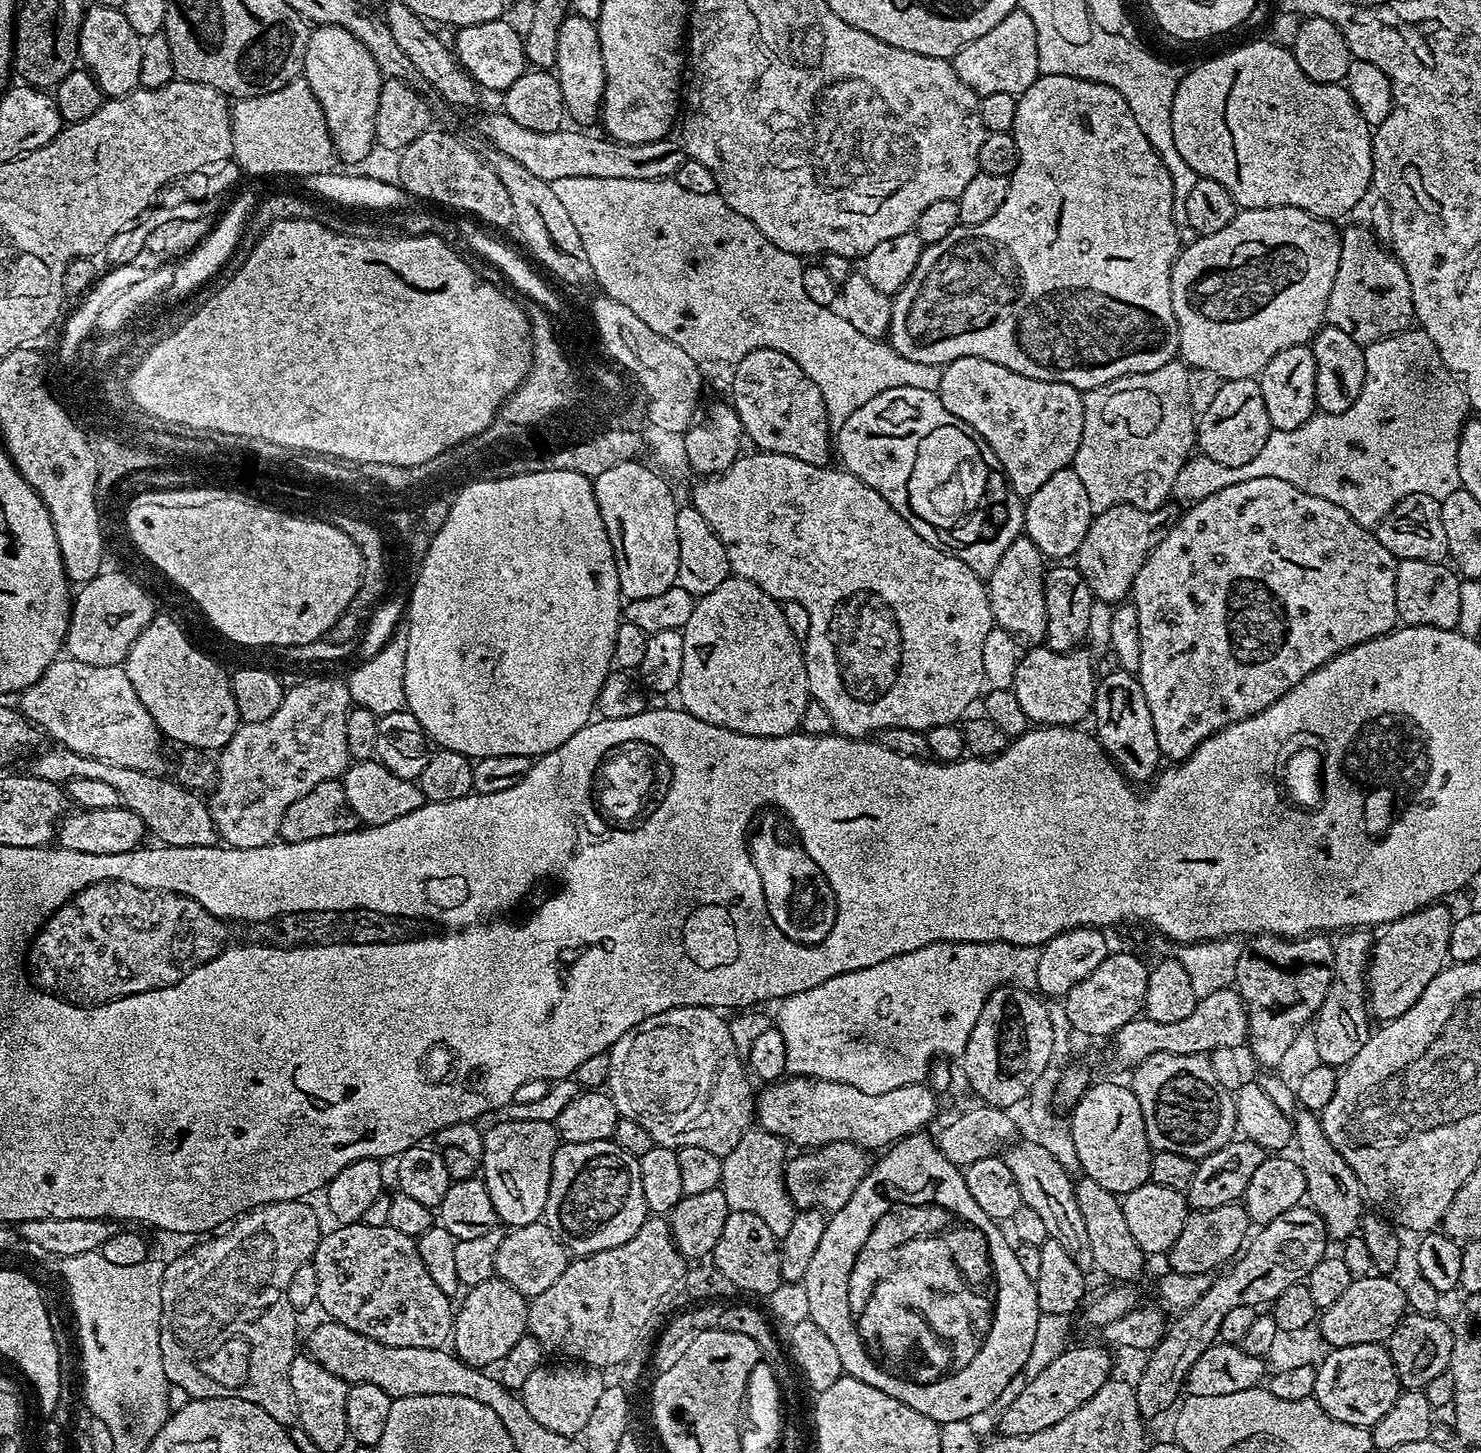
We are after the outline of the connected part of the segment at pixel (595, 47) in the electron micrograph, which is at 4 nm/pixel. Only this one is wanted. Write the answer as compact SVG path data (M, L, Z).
M567 15L558 30L557 56L554 75L562 86L564 111L567 119L576 126L592 126L601 119L604 103L604 63L602 42L598 38L596 21L581 16Z

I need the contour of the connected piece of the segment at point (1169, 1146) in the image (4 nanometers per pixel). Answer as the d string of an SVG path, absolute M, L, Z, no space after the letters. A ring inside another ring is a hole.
M1154 1054L1131 1076L1130 1087L1138 1098L1148 1146L1153 1152L1182 1154L1199 1162L1237 1135L1236 1101L1218 1082L1207 1055Z

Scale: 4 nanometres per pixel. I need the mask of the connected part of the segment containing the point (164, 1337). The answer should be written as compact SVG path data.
M303 1199L263 1204L245 1212L224 1230L229 1232L221 1231L216 1234L221 1236L201 1239L204 1240L201 1244L164 1264L160 1357L162 1370L171 1387L181 1388L188 1398L194 1400L238 1398L254 1402L254 1406L262 1406L274 1422L285 1426L297 1423L296 1403L288 1375L290 1362L294 1362L298 1354L298 1312L290 1306L288 1291L294 1270L311 1261L322 1235L320 1216L308 1203Z

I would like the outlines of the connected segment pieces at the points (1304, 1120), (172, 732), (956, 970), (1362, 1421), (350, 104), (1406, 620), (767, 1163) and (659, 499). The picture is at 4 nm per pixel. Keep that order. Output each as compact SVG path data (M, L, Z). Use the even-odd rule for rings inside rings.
M1307 1110L1297 1111L1294 1116L1294 1148L1300 1151L1298 1163L1306 1178L1306 1200L1324 1220L1328 1235L1333 1241L1343 1242L1361 1231L1366 1215L1366 1197L1360 1187L1354 1170L1334 1150L1330 1138L1326 1138L1317 1113Z
M172 616L152 617L146 630L138 634L122 667L161 733L184 748L219 750L230 742L242 723L229 673L224 673L202 649L195 648Z
M995 940L993 944L975 944L974 942L934 942L922 946L922 950L910 950L906 954L898 954L886 962L878 962L878 966L866 966L862 970L854 970L846 974L838 974L810 990L802 990L793 996L785 996L779 1001L774 1026L786 1041L786 1066L792 1076L810 1076L813 1080L833 1080L854 1086L858 1090L866 1090L866 1094L886 1094L886 1090L898 1090L898 1086L922 1084L928 1079L928 1069L937 1058L963 1057L966 1042L970 1042L970 1030L974 1030L974 1022L978 1022L978 1014L982 1014L982 1006L986 1006L986 998L996 988L1016 986L1029 990L1036 988L1038 982L1038 958L1036 948L1023 948L1017 944L1006 944Z
M1359 1344L1332 1348L1324 1361L1319 1361L1314 1382L1314 1397L1320 1409L1338 1422L1371 1429L1372 1425L1394 1406L1401 1394L1400 1379L1384 1344Z
M321 24L311 29L306 46L303 79L318 98L341 161L356 164L371 154L376 144L376 115L382 87L380 67L359 38L340 24Z
M1402 560L1396 566L1396 615L1404 626L1424 624L1427 628L1455 629L1461 609L1462 580L1447 563Z
M753 1126L730 1150L730 1154L723 1157L722 1178L720 1188L726 1194L726 1202L733 1212L745 1212L746 1214L758 1214L770 1234L777 1238L784 1236L786 1230L790 1230L790 1222L794 1222L797 1209L788 1192L784 1188L784 1156L785 1141L779 1136L770 1134L765 1128Z
M639 459L622 462L592 480L606 534L616 555L620 595L625 601L654 598L676 584L678 574L678 501L659 473Z

